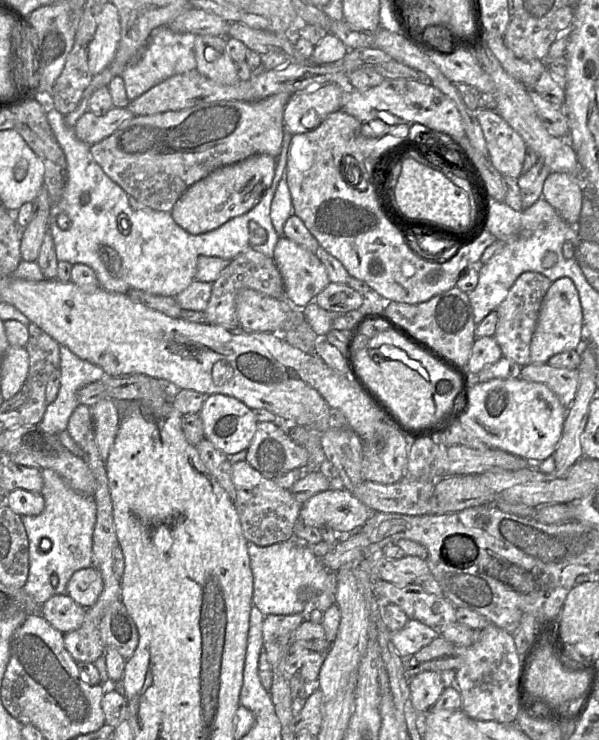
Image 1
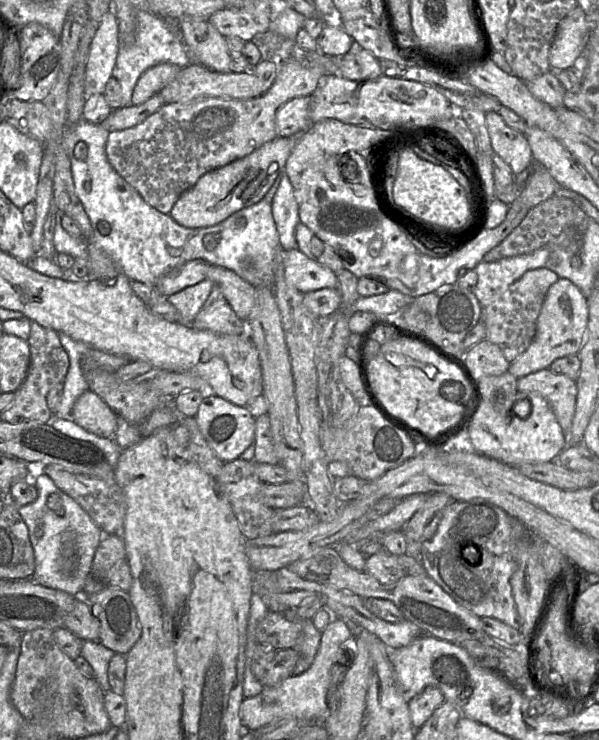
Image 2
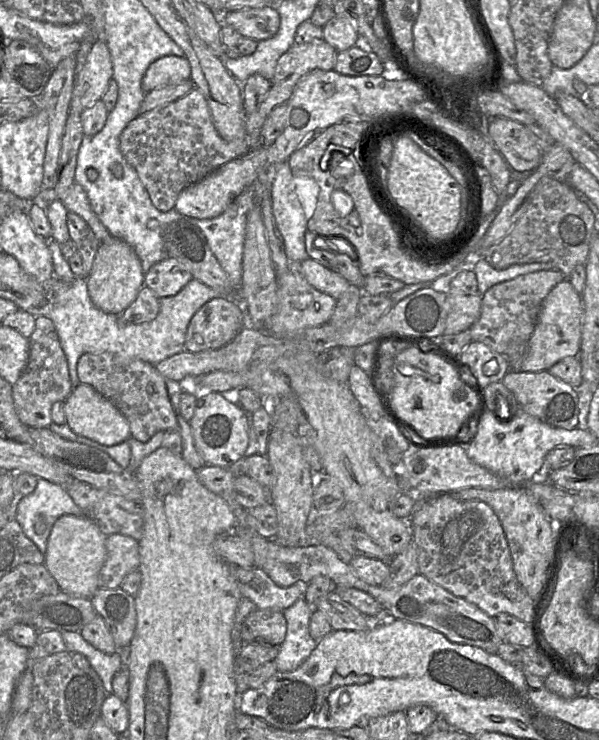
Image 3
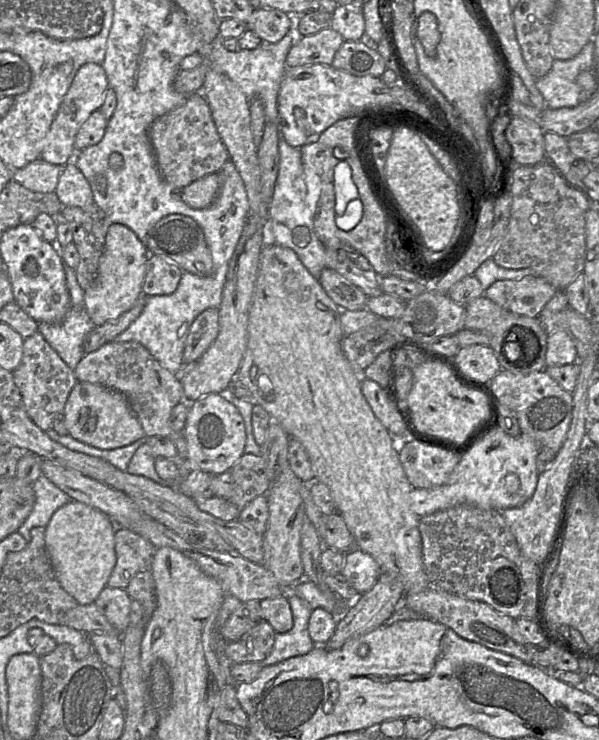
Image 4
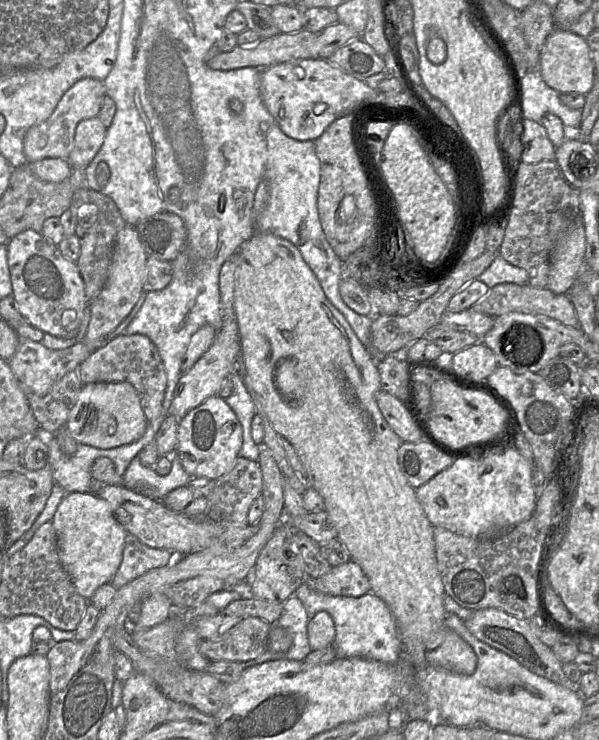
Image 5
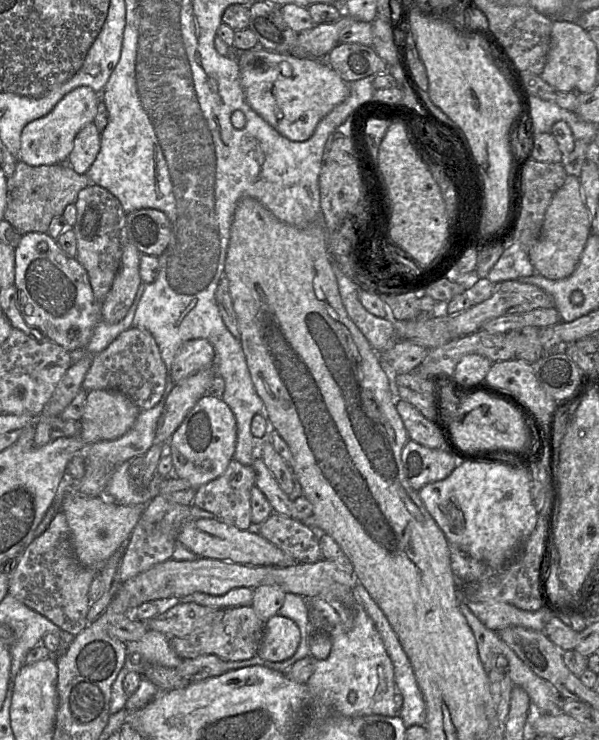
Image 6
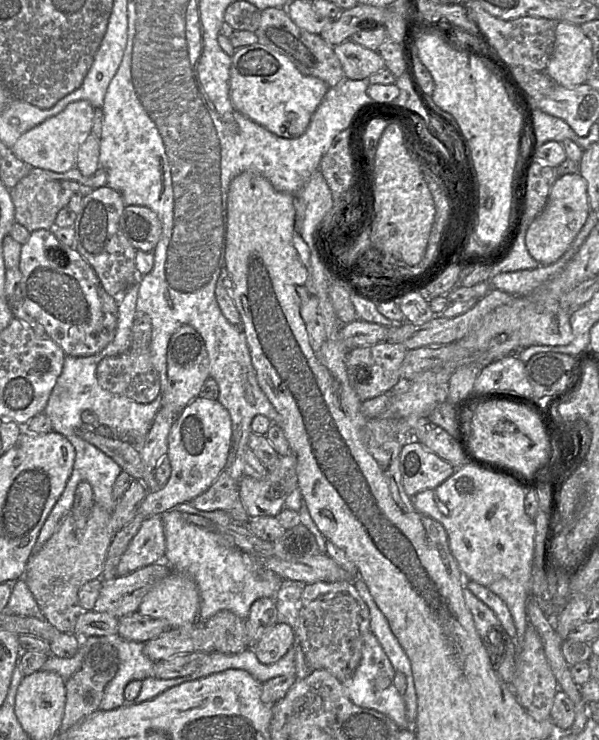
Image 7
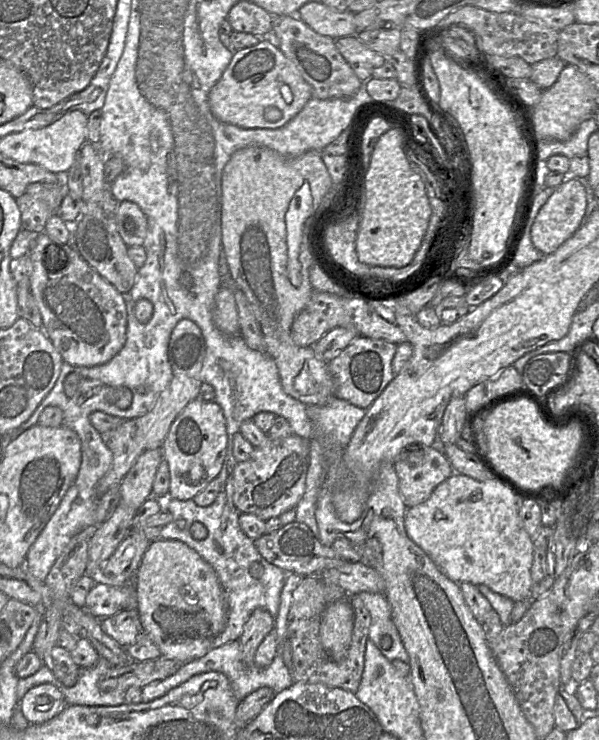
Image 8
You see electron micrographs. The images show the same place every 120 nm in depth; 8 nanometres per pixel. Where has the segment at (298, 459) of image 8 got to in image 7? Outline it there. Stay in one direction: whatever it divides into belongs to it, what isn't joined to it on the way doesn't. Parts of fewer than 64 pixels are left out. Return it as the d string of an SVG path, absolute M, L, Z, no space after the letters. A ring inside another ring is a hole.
M292 453L280 456L277 468L270 470L265 477L255 479L243 475L239 480L240 498L250 518L276 517L296 488L296 459Z

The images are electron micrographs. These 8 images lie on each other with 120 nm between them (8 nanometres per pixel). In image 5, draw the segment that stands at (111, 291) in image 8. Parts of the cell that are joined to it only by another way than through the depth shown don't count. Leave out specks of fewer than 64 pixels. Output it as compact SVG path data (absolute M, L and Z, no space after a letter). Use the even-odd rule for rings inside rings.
M31 229L11 238L6 248L13 296L23 317L44 333L76 338L84 309L89 304L76 262L64 257L58 246Z

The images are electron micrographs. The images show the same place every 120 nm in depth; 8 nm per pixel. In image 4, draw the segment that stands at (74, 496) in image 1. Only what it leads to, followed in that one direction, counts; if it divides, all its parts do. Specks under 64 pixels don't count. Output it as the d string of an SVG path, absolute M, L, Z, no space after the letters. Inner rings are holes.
M41 475L32 484L35 502L29 516L18 528L18 532L29 543L33 527L46 527L52 515L63 505L73 501L67 493L55 486L47 477Z

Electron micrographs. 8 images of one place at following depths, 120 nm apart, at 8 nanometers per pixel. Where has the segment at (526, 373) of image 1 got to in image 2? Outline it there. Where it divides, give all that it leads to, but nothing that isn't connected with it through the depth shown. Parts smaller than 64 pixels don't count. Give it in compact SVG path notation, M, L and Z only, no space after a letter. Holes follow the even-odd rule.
M547 368L518 378L517 389L542 396L553 411L564 436L570 432L577 397L575 380Z

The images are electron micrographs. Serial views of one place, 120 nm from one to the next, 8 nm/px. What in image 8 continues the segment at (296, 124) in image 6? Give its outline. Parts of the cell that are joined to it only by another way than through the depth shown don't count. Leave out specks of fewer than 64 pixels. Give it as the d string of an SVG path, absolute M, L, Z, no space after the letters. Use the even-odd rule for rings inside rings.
M272 38L236 50L233 58L208 95L215 118L241 128L277 129L293 119L313 97L311 86Z

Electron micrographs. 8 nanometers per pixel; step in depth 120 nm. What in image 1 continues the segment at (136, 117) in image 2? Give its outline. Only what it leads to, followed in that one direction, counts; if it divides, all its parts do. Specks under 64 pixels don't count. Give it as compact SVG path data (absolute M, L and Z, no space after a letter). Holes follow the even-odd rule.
M127 107L111 108L102 115L87 110L76 122L74 128L77 138L88 145L98 143L114 133L125 121L134 115Z

